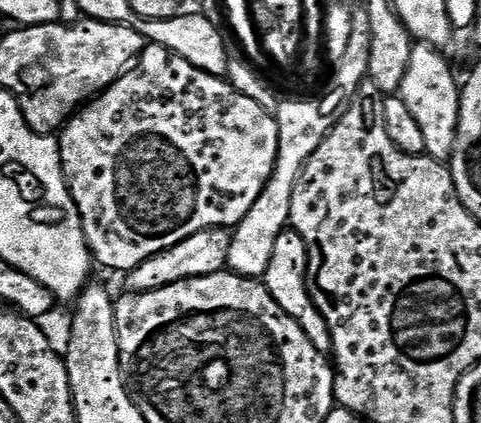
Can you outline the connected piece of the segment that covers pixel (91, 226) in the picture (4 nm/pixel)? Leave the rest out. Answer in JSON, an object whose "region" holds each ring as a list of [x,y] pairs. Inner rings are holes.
{"region":[[[148,43],[138,60],[123,73],[117,82],[113,82],[104,92],[99,93],[86,106],[79,109],[57,136],[63,177],[67,179],[67,189],[71,192],[73,202],[79,211],[79,217],[85,230],[87,245],[96,265],[112,268],[115,272],[126,274],[132,272],[141,262],[177,246],[177,242],[185,242],[193,234],[210,228],[234,229],[253,210],[253,202],[261,198],[261,190],[273,174],[273,166],[277,162],[277,122],[272,113],[265,111],[253,100],[239,93],[224,77],[211,76],[205,70],[193,66],[185,58],[181,58],[173,50],[160,44]]]}

